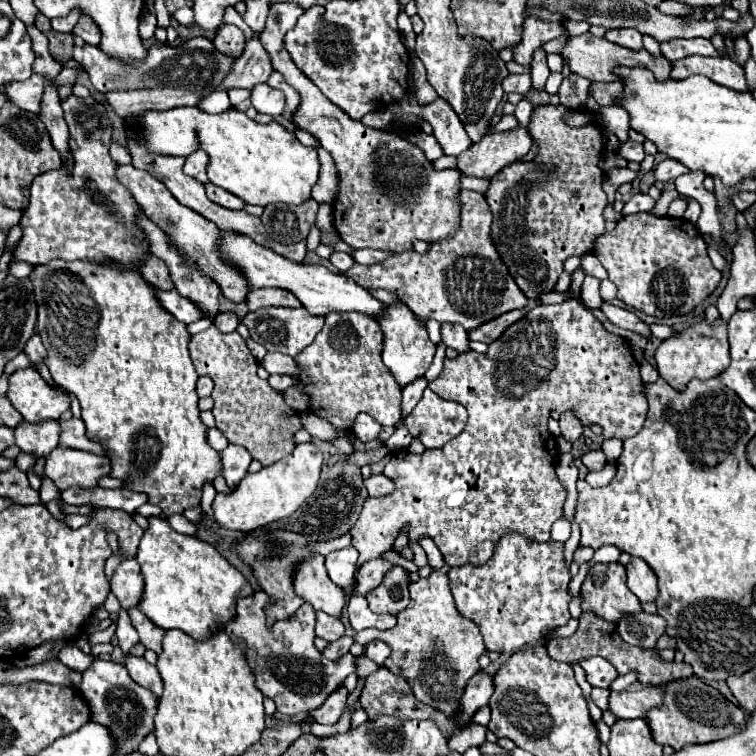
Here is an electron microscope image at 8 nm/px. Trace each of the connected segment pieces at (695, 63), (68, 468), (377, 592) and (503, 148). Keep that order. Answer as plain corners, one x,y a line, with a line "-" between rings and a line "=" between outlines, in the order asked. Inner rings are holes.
689,56
689,58
673,62
673,70
671,70
673,80
685,80
687,76
693,76
693,74
707,76
715,84
723,84
731,90
749,92
743,68
737,62
729,60
729,58
=
57,446
47,456
45,464
45,474
55,482
59,490
67,490
71,486
95,488
103,476
109,476
109,472
109,458
63,446
=
393,566
383,582
369,592
367,602
369,608
377,614
393,614
397,616
399,612
403,612
409,606
409,572
401,566
=
513,128
499,134
487,134
457,156
457,168
465,176
493,178
495,172
523,158
533,146
527,128

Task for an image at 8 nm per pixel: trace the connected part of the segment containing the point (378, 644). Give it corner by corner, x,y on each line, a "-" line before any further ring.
371,640
371,642
365,646
365,656
367,656
369,660
377,662
379,666
385,664
385,660
389,658
389,652
391,652
391,648
389,648
385,642
381,642
381,640

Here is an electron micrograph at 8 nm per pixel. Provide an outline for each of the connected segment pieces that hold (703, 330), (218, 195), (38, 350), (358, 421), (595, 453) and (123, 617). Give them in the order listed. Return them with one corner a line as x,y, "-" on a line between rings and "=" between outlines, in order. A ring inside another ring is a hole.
719,316
713,324
707,324
705,320
691,324
689,328
663,340
655,352
655,360
661,378
665,378
673,388
679,390
683,390
691,378
707,380
711,376
721,374
731,360
729,342
727,342
727,322
=
207,182
207,184
205,184
205,192
207,192
209,200
213,200
213,202
219,204
219,206
225,206
225,208
231,208
231,210
241,210
241,208
245,206
243,200
235,198
235,194
219,188
217,184
209,184
209,182
=
37,332
29,338
29,342
27,342
27,346
25,346
25,354
31,358
31,364
33,364
33,366
37,364
37,360
43,360
43,356
45,356
45,346
43,346
41,336
39,336
=
359,414
359,416
355,418
355,424
353,424
351,430
353,430
353,434
355,434
361,442
371,442
371,440
375,440
375,438
379,436
381,426
379,426
371,416
=
587,450
583,456
581,456
583,464
589,468
589,470
601,470
605,464
607,464
607,458
603,454
603,450
=
125,610
119,612
119,624
117,624
117,640
119,640
119,648
129,654
129,650
139,642
139,634
137,630
131,626
131,620
129,620
129,614

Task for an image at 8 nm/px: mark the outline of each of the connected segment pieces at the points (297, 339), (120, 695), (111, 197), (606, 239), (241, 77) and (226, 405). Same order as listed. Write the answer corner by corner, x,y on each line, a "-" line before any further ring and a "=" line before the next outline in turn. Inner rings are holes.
259,308
255,312
247,312
247,316
241,322
249,328
251,338
265,346
269,352
295,356
315,340
315,336
321,332
325,324
325,318
311,316
305,308
=
95,658
93,664
83,672
83,684
79,690
85,696
85,700
91,704
91,712
93,712
91,718
99,724
107,724
107,728
111,728
111,732
115,732
119,740
121,738
125,740
123,748
119,748
119,754
137,750
139,742
149,732
153,732
153,716
157,712
157,698
151,692
147,692
143,686
135,684
123,664
=
69,96
61,102
65,122
69,124
71,150
75,156
73,176
65,168
39,174
31,186
29,206
23,212
23,236
13,252
15,260
29,264
47,264
49,260
115,260
125,268
141,270
141,262
149,254
145,236
135,226
137,202
131,192
115,178
117,164
109,156
111,122
103,102
=
649,212
623,216
615,230
595,240
593,254
609,272
609,280
617,286
617,298
657,318
691,312
721,282
721,272
707,256
703,234
685,218
653,216
=
255,34
255,38
247,42
243,54
237,58
235,72
227,76
227,84
223,84
223,90
229,90
229,88
249,88
251,90
257,84
265,82
271,70
273,66
271,66
269,54
263,50
259,36
=
211,326
209,330
191,336
189,352
197,374
205,374
215,382
211,394
211,398
215,400
213,416
223,436
231,444
247,448
249,454
263,466
271,466
277,460
285,458
295,448
293,432
301,428
299,416
283,402
281,392
275,392
267,384
267,380
261,380
257,376
259,362
247,348
239,332
223,334
215,326

